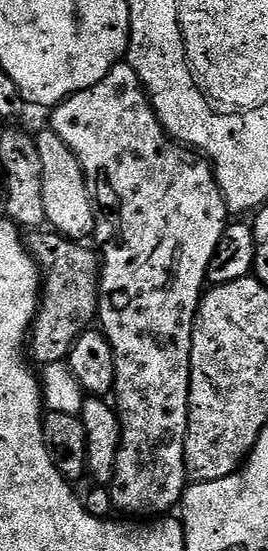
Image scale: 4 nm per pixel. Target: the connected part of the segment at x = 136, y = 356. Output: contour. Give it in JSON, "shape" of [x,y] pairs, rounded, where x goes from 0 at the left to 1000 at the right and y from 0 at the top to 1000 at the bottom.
{"shape":[[[448,111],[429,116],[422,125],[407,125],[407,132],[392,132],[392,140],[377,140],[377,147],[362,147],[362,154],[347,154],[332,162],[295,165],[280,172],[265,172],[235,185],[205,189],[198,200],[187,203],[190,223],[183,223],[187,236],[213,241],[213,249],[228,249],[228,256],[243,256],[243,263],[257,263],[257,270],[287,285],[287,292],[302,299],[302,307],[325,323],[325,341],[340,347],[343,363],[362,370],[362,383],[373,392],[384,390],[407,403],[429,405],[429,412],[444,417],[444,441],[448,448],[399,448],[377,456],[377,490],[369,494],[369,570],[362,574],[366,592],[377,595],[384,608],[407,619],[407,626],[422,633],[422,648],[429,650],[429,706],[422,711],[422,737],[433,753],[444,757],[444,820],[437,822],[429,858],[414,866],[407,889],[422,902],[422,917],[429,927],[451,931],[463,927],[463,936],[519,938],[504,935],[563,935],[560,938],[593,938],[612,931],[638,931],[638,927],[672,918],[683,909],[683,895],[705,882],[698,866],[698,853],[690,851],[690,793],[698,791],[698,744],[705,742],[705,691],[713,690],[713,635],[720,633],[720,590],[728,588],[728,572],[743,566],[743,544],[765,528],[765,515],[772,514],[772,490],[780,488],[780,474],[795,474],[795,459],[810,459],[810,437],[825,437],[825,423],[840,423],[854,403],[854,385],[847,379],[847,367],[825,350],[825,343],[802,327],[802,305],[757,287],[754,281],[731,278],[724,272],[701,270],[675,260],[657,260],[649,252],[634,250],[608,230],[593,225],[590,216],[578,212],[578,200],[563,194],[563,181],[545,165],[534,162],[530,147],[511,140],[511,132],[481,120],[470,111]]]}

